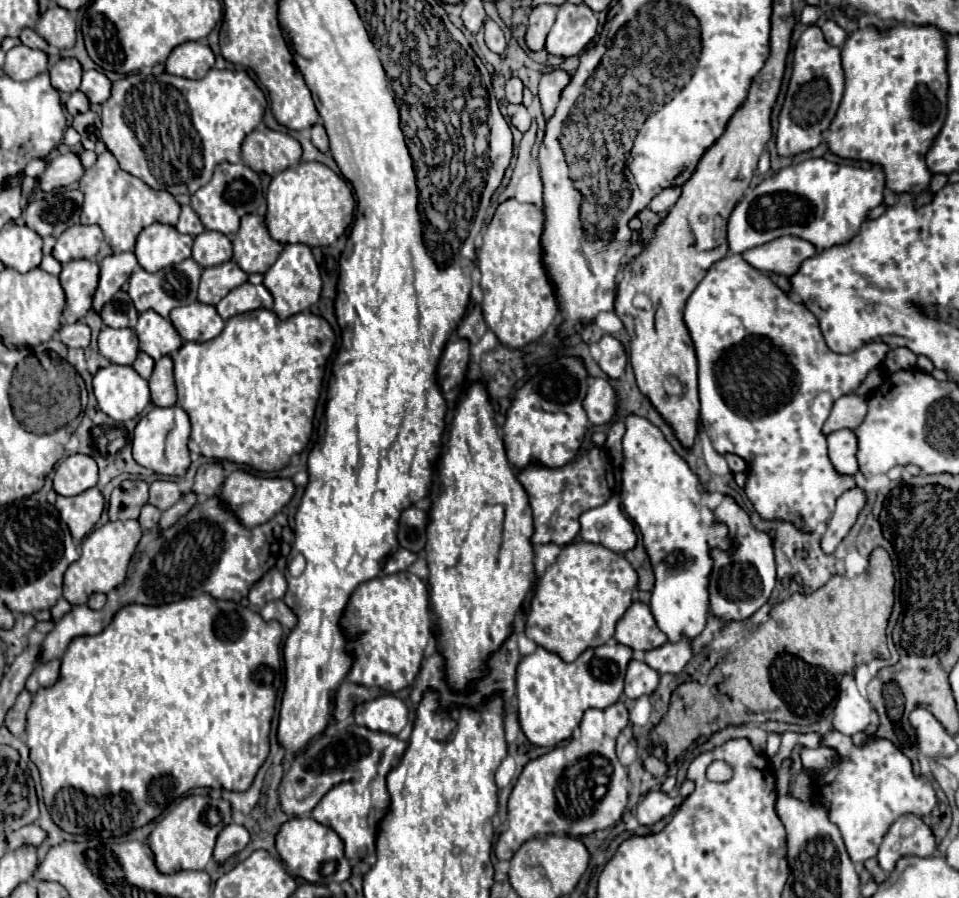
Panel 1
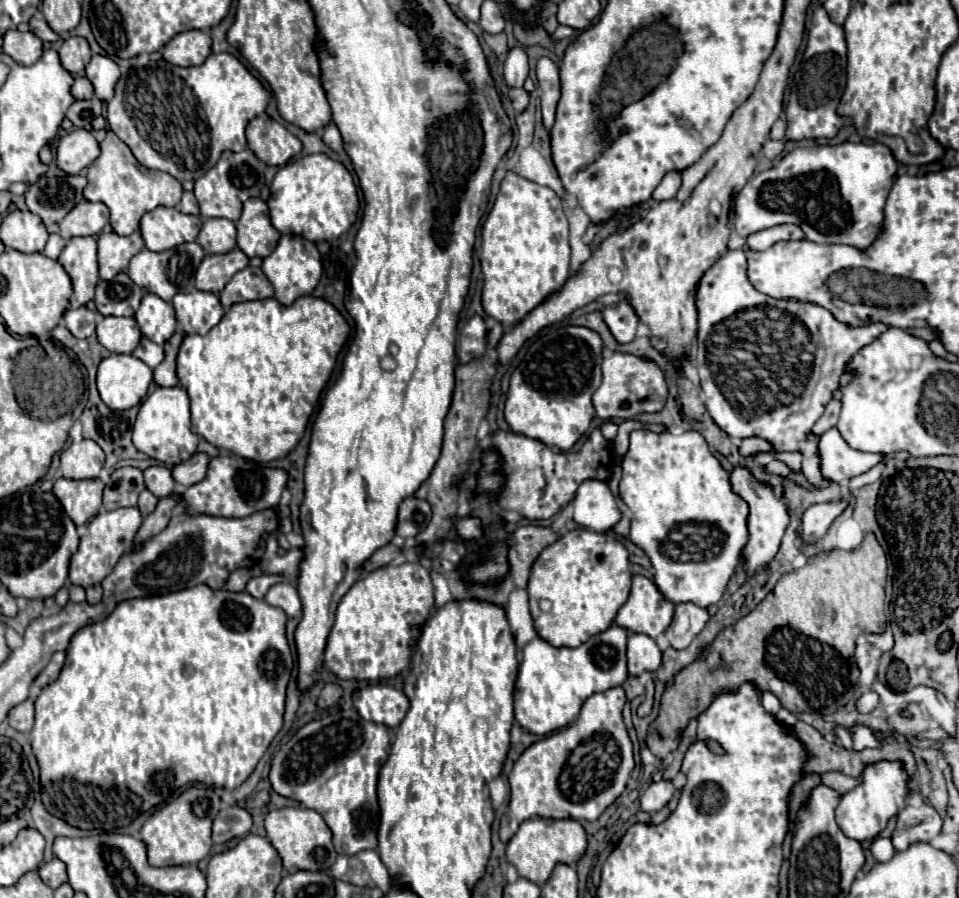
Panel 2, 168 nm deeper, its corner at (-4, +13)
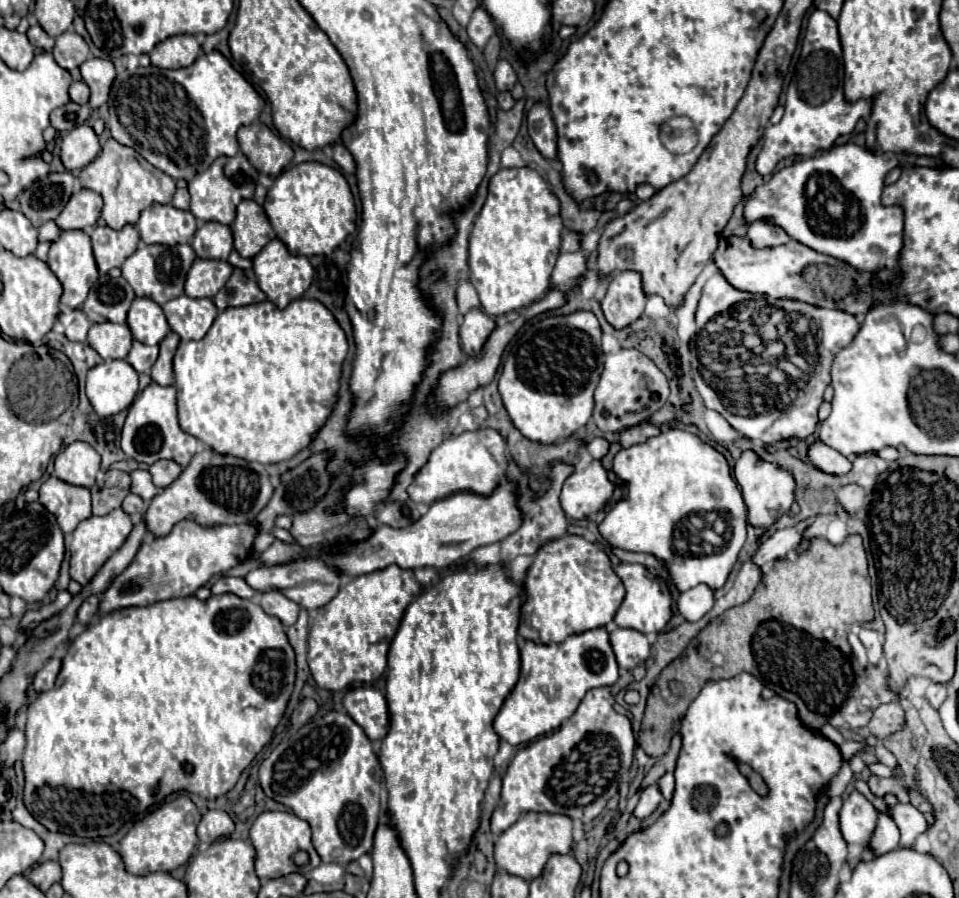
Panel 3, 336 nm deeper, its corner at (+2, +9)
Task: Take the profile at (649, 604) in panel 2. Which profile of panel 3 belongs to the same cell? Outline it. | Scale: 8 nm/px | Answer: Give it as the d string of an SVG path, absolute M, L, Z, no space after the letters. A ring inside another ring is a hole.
M619 563L615 567L615 573L621 577L627 593L625 593L625 599L615 615L615 623L619 627L629 627L629 629L637 629L641 633L659 633L667 621L671 619L673 611L671 611L671 605L673 605L673 595L669 591L669 585L657 577L653 577L645 565L639 565L639 563Z

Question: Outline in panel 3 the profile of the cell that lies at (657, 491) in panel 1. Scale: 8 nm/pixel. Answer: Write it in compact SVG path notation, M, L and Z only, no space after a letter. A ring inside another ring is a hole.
M669 429L641 445L621 449L615 455L613 469L617 477L627 483L627 491L597 525L603 539L615 547L653 553L665 561L665 567L669 569L679 591L691 589L701 581L705 581L713 591L721 589L737 561L747 535L747 507L731 475L727 459L699 435L685 429Z

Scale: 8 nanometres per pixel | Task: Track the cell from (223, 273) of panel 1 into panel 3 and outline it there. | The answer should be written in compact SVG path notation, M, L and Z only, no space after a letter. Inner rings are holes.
M195 259L185 281L187 297L215 297L215 293L227 283L233 267L227 261Z

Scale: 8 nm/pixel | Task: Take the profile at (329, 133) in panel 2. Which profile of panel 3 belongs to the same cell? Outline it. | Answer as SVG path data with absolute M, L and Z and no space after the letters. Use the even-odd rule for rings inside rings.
M335 143L333 145L333 159L337 161L337 165L347 171L347 173L355 173L355 159L353 155L341 145L341 143Z

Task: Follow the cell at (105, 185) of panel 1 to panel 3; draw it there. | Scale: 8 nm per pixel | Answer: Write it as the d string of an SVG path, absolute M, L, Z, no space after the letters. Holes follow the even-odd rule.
M113 137L107 139L95 161L81 171L79 181L83 187L93 189L103 197L105 205L101 217L111 229L121 229L125 223L135 225L145 207L153 203L171 203L175 193L175 181L169 175L149 165L135 149L121 145Z

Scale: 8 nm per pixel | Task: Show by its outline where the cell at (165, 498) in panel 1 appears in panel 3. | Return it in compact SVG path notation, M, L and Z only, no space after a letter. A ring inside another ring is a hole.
M133 471L131 473L131 491L137 493L145 503L149 503L159 493L159 489L153 485L147 471Z

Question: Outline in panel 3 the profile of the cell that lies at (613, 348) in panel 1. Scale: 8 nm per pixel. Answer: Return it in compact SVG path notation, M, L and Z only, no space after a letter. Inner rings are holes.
M619 271L601 301L607 321L615 329L623 329L641 317L645 309L647 295L643 291L643 281L637 271Z

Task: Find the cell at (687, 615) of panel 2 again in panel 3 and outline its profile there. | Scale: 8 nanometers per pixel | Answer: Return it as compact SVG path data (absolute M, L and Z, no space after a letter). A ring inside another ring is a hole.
M699 583L679 595L677 607L679 615L687 621L699 621L715 603L715 593L709 589L709 585Z

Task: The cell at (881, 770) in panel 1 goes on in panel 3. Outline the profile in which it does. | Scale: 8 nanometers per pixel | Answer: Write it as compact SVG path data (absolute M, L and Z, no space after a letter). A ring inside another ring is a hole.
M853 791L843 803L839 819L841 833L847 843L867 845L877 825L877 809L861 793Z

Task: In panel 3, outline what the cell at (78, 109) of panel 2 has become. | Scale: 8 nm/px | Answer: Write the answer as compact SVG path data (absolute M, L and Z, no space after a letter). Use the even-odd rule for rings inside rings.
M67 103L51 111L49 121L57 131L71 131L77 125L83 125L89 117L91 109L87 105L77 105L77 103Z

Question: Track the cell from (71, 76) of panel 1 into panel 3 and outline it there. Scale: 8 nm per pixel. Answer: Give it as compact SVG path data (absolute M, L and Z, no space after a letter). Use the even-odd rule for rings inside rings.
M65 31L55 39L53 57L63 69L75 69L89 57L89 45L75 31Z

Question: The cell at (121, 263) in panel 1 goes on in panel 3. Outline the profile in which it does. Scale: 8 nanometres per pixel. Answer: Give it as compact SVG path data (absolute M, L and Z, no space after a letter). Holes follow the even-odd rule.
M95 225L89 229L89 237L93 241L93 255L101 273L107 273L111 267L121 267L139 245L139 233L133 225L125 225L117 231L107 225Z

